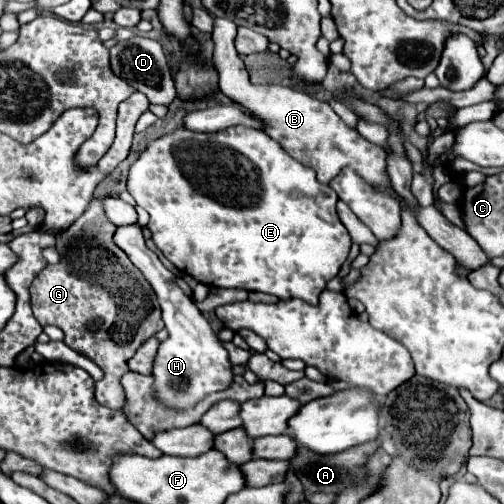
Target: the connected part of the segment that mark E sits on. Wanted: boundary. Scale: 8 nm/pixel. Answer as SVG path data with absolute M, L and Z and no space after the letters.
M238 125L238 127L230 127L226 131L218 131L218 133L194 133L194 131L188 131L188 129L180 127L174 133L152 141L140 153L140 157L134 161L134 165L130 167L128 191L136 199L136 203L150 213L148 229L152 231L152 241L164 253L164 257L168 261L172 261L180 271L186 269L186 275L192 275L196 281L200 281L200 283L204 283L208 287L262 291L262 293L276 295L278 299L298 297L298 299L304 299L310 305L316 305L318 295L326 289L326 283L332 277L338 275L342 263L346 261L346 257L350 253L352 239L350 239L350 235L346 233L346 227L342 225L342 221L338 221L338 215L336 215L338 195L328 185L322 185L316 179L314 169L294 161L272 137L268 137L264 131L254 129L254 127Z

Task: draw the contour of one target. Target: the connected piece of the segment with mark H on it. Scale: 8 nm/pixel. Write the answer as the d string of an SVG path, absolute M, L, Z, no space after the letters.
M122 225L116 227L114 243L124 249L124 253L130 257L130 261L142 271L146 281L154 287L162 317L166 323L168 339L160 343L158 353L154 357L152 365L152 377L154 377L154 397L166 405L168 409L192 409L198 401L202 401L206 395L228 389L230 381L234 377L232 363L228 357L228 351L224 349L218 335L212 331L210 323L204 319L204 315L196 309L194 301L182 293L182 289L174 283L174 275L160 263L156 253L152 253L142 237L142 231L138 225Z

